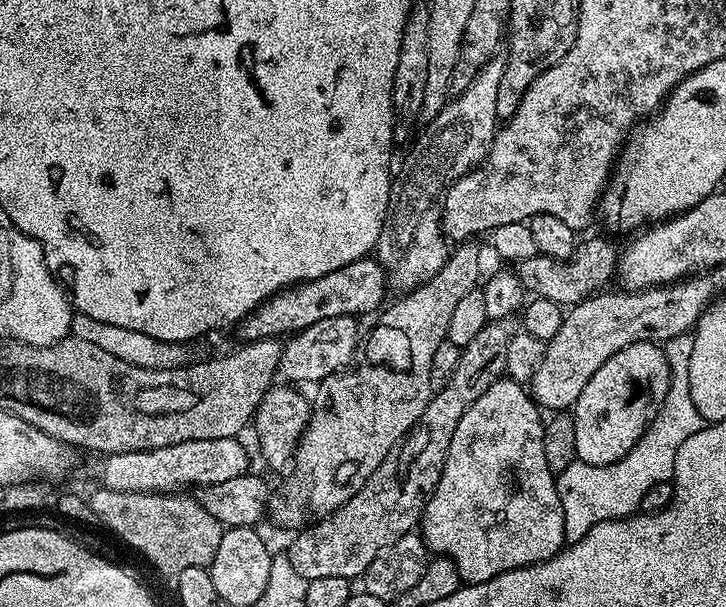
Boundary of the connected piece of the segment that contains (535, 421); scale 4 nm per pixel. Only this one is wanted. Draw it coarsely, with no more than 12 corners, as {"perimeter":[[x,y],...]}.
{"perimeter":[[501,378],[418,532],[464,584],[565,547],[545,421]]}

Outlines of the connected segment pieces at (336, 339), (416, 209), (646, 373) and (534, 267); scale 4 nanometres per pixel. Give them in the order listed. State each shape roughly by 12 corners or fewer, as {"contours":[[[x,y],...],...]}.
{"contours":[[[356,316],[322,318],[289,335],[279,375],[316,386],[347,369]],[[493,58],[427,121],[395,177],[375,260],[411,290],[448,261],[446,186],[498,127]],[[659,343],[598,366],[570,409],[576,459],[618,462],[670,390]],[[596,236],[567,261],[515,265],[525,293],[580,304],[613,283],[618,248]]]}

